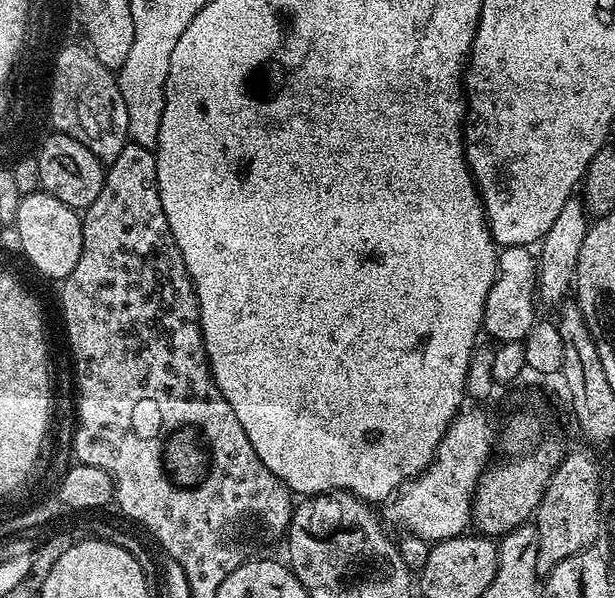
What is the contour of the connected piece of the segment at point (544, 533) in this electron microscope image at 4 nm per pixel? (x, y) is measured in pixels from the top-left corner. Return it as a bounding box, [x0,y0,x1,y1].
[533,449,599,575]

